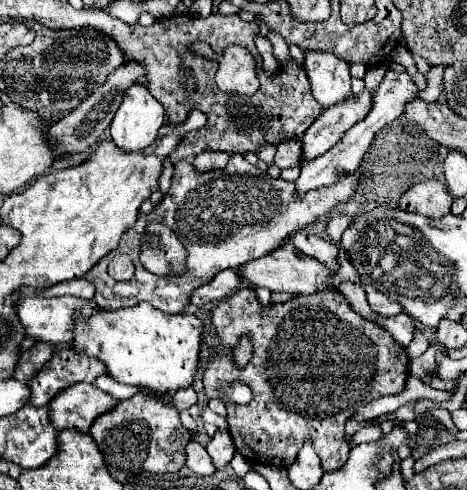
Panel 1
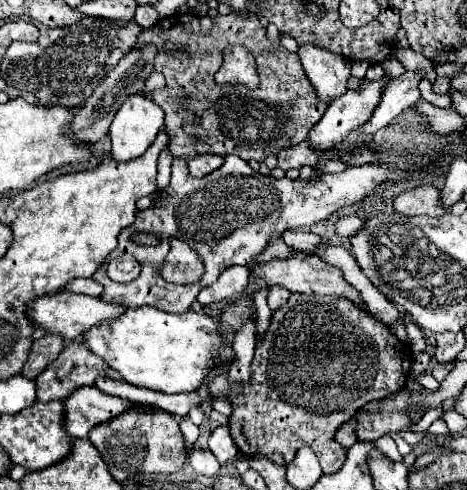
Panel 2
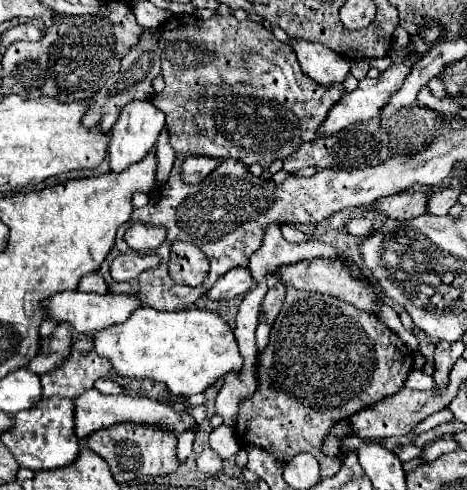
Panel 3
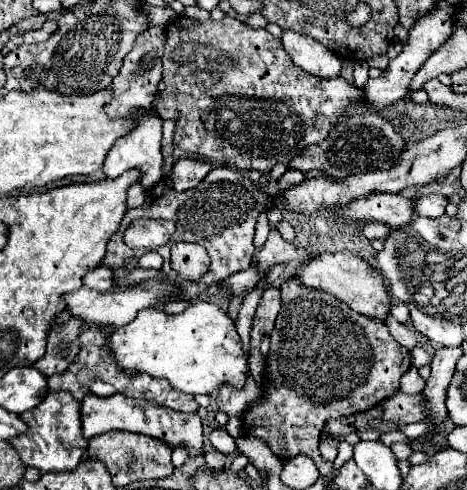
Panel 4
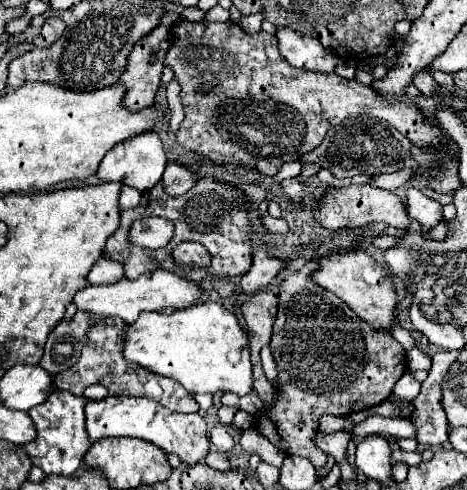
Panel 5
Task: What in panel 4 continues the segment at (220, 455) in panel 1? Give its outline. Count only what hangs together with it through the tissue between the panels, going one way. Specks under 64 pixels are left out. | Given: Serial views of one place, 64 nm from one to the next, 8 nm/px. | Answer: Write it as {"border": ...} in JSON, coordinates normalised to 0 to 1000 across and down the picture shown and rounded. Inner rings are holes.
{"border":[[[458,873],[450,882],[450,902],[454,910],[475,922],[480,931],[493,931],[493,927],[505,927],[505,898],[488,886],[484,873]]]}

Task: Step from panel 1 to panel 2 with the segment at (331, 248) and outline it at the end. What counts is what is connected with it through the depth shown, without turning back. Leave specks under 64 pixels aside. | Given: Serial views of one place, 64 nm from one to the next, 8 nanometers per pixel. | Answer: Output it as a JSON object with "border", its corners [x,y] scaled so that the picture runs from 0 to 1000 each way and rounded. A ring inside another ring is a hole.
{"border":[[[651,469],[608,473],[604,490],[608,490],[621,506],[642,510],[642,514],[651,514],[651,506],[660,506],[660,518],[677,518],[677,514],[694,502],[694,494],[690,494],[685,482],[677,482],[677,478],[668,478],[668,473],[651,473]]]}

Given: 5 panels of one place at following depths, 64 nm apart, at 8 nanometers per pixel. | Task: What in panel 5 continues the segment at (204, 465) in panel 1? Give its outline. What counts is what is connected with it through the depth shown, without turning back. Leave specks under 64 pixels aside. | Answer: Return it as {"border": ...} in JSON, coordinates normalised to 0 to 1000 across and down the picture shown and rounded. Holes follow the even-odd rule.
{"border":[[[450,922],[441,931],[441,947],[458,959],[488,959],[493,955],[493,943],[488,943],[488,927],[480,922]]]}

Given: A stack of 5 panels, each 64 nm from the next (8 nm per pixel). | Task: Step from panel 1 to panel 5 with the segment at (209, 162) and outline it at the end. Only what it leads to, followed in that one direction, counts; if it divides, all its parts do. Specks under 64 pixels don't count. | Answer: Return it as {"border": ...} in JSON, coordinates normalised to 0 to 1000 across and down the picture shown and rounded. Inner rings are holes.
{"border":[[[360,331],[347,371],[351,371],[351,388],[364,400],[390,400],[424,371],[424,355],[381,331]]]}

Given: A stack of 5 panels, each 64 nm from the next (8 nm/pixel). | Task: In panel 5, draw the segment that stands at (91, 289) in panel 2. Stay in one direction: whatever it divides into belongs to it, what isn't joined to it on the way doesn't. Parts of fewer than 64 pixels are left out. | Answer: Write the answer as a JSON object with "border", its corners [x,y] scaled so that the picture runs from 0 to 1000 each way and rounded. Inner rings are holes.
{"border":[[[210,531],[201,539],[201,547],[188,555],[188,580],[197,584],[214,584],[214,580],[244,580],[253,571],[261,571],[266,559],[261,559],[261,543],[244,531]]]}

